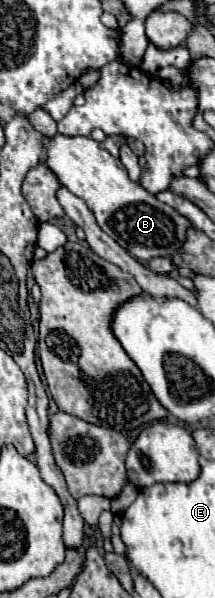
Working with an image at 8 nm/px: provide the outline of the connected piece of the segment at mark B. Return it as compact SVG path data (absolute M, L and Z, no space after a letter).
M55 135L49 139L47 165L55 171L59 181L95 213L99 227L115 239L131 257L149 261L153 257L173 257L181 251L191 221L179 215L173 207L161 203L155 195L147 193L139 183L131 181L125 165L119 159L119 143L125 137L107 137L103 143L91 137Z

